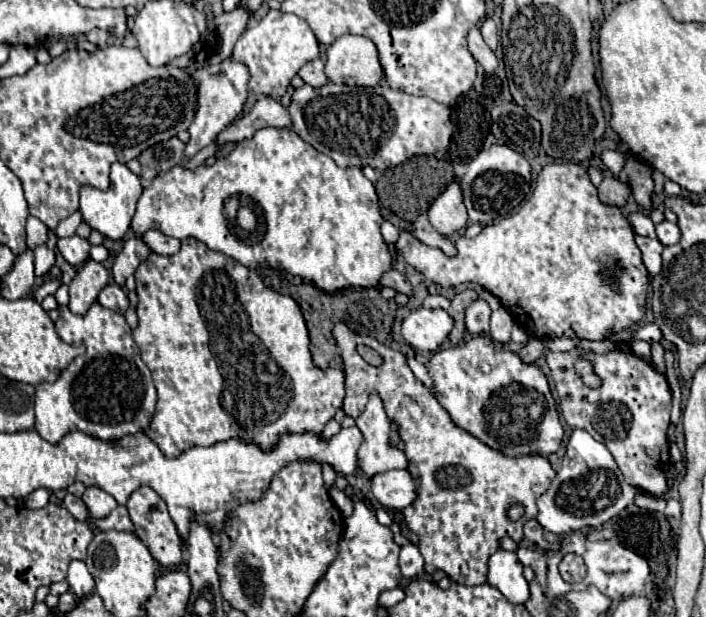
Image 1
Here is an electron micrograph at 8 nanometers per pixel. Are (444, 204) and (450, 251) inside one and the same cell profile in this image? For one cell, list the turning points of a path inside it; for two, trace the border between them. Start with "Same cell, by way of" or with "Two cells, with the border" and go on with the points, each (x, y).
Two cells, with the border (426, 214), (427, 219), (431, 222), (431, 225), (433, 225), (433, 227), (441, 235), (451, 238)

